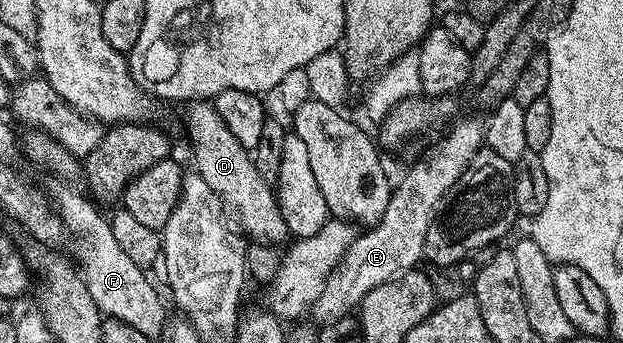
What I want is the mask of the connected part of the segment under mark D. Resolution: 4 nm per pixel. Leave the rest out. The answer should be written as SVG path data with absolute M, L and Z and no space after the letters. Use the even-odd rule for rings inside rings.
M191 101L185 108L184 122L188 140L192 143L192 156L196 159L195 172L206 181L210 190L214 190L214 194L218 194L218 198L222 198L224 207L234 217L245 237L273 246L283 245L290 236L284 215L280 213L273 185L258 174L251 151L244 148L238 138L234 138L211 101Z

